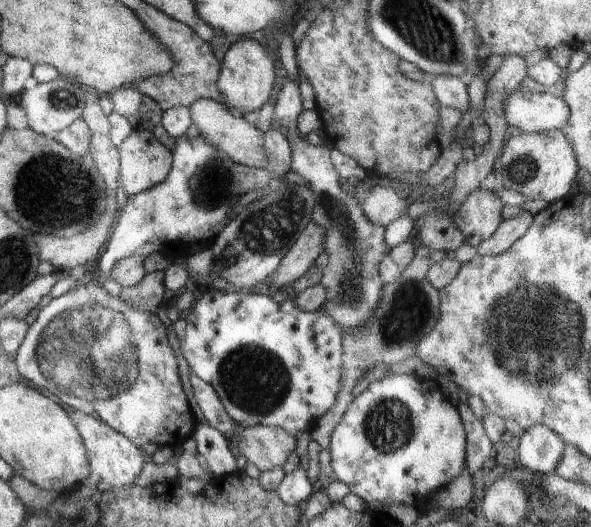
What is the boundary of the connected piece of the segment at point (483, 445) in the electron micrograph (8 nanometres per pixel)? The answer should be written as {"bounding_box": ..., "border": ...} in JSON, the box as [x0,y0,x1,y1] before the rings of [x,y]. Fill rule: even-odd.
{"bounding_box":[456,402,500,474],"border":[[[460,402],[456,407],[467,437],[465,465],[470,467],[470,473],[475,474],[482,467],[496,461],[500,451],[488,440],[483,423],[475,417],[469,405]]]}

